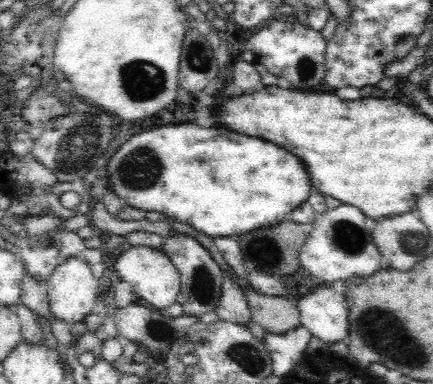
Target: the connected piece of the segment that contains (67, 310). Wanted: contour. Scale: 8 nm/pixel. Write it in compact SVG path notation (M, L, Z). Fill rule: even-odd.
M68 257L54 269L50 278L45 280L47 286L48 309L56 320L62 320L69 326L75 322L83 322L91 314L98 297L98 278L94 277L86 262L80 262L76 257Z

